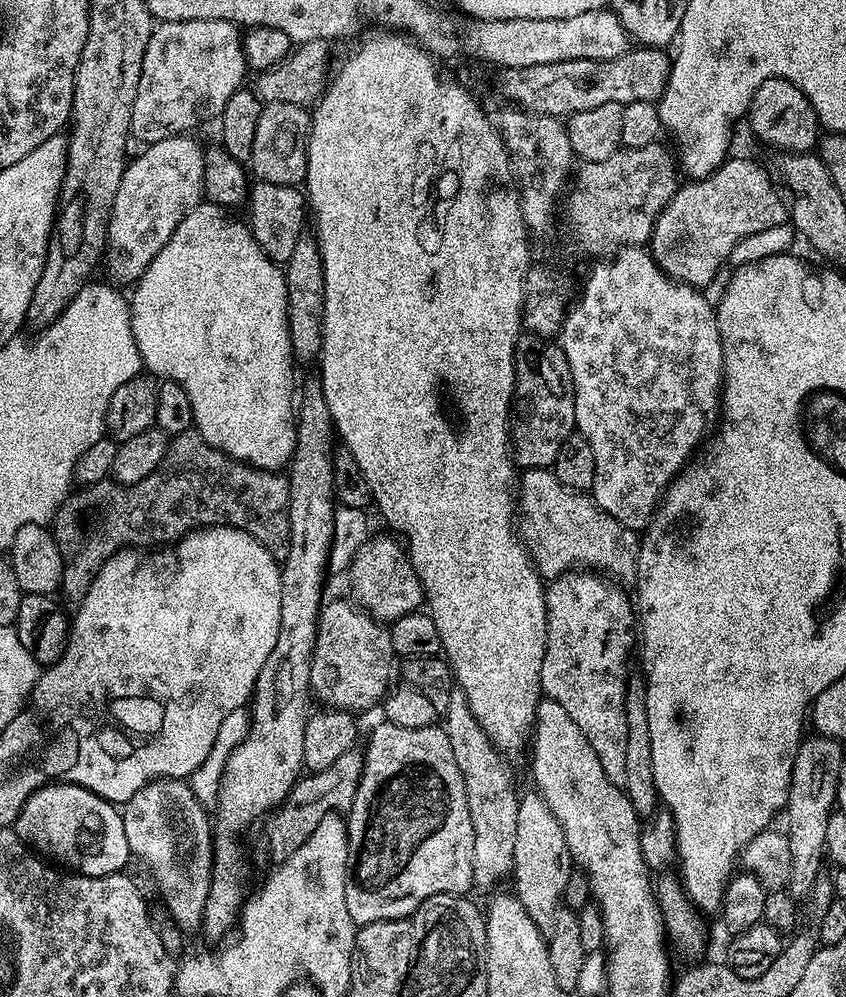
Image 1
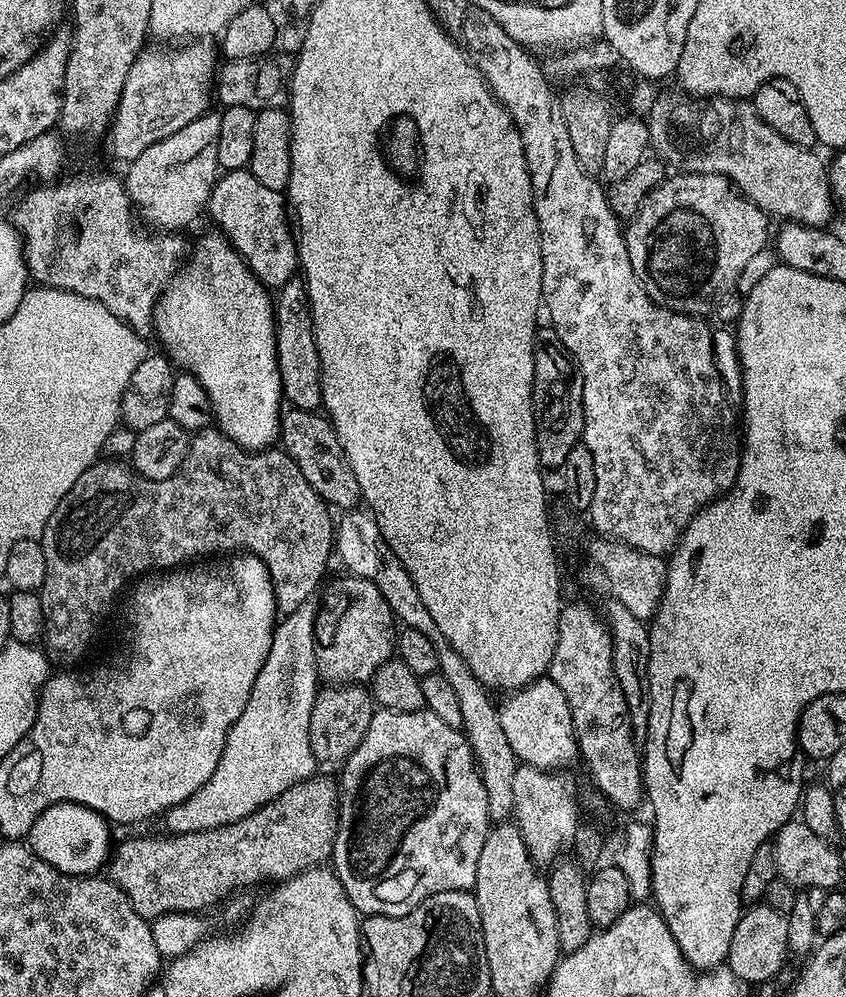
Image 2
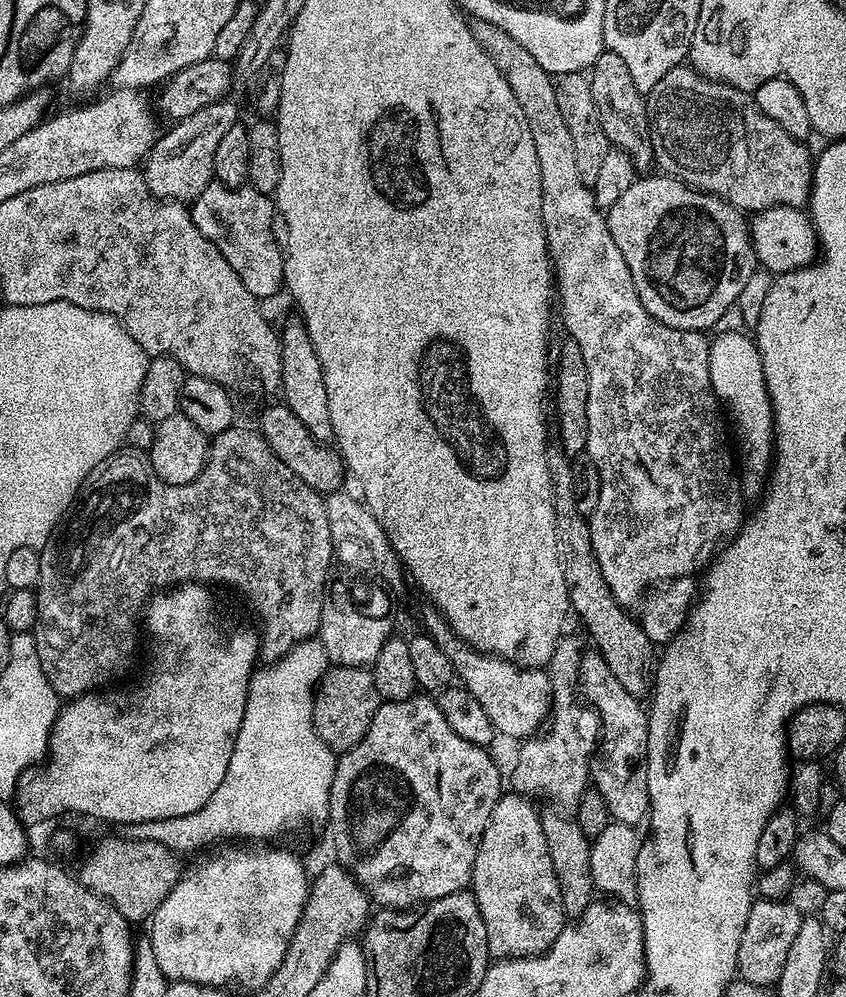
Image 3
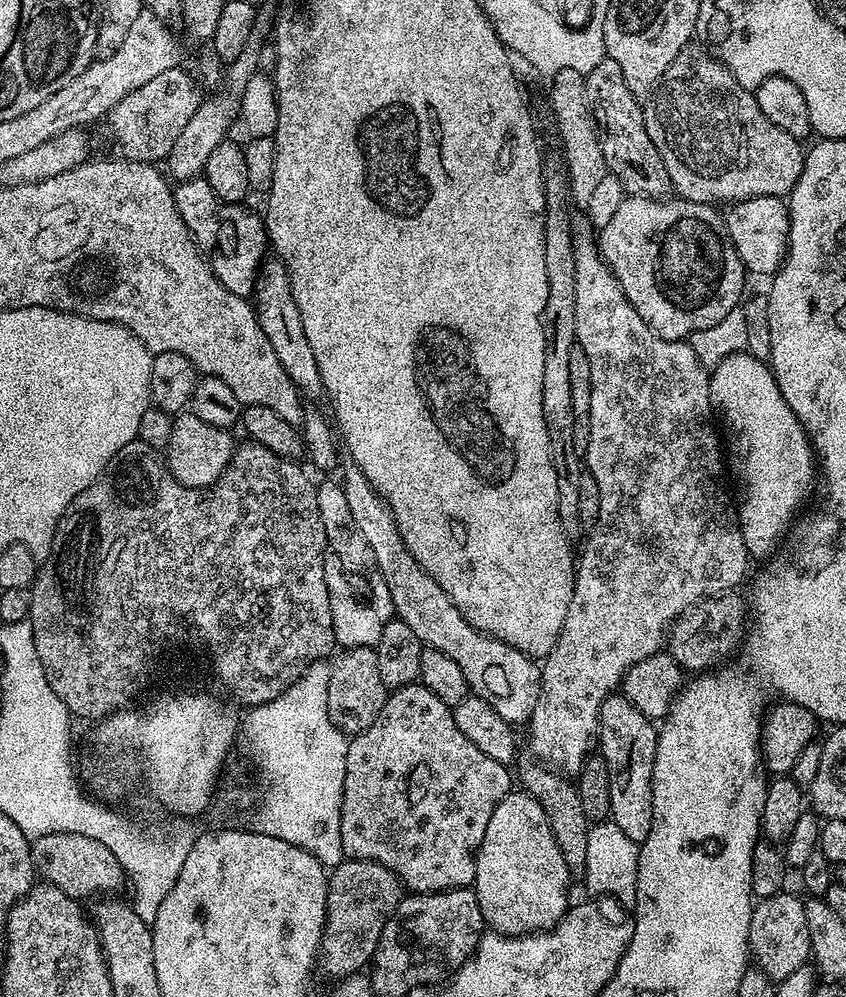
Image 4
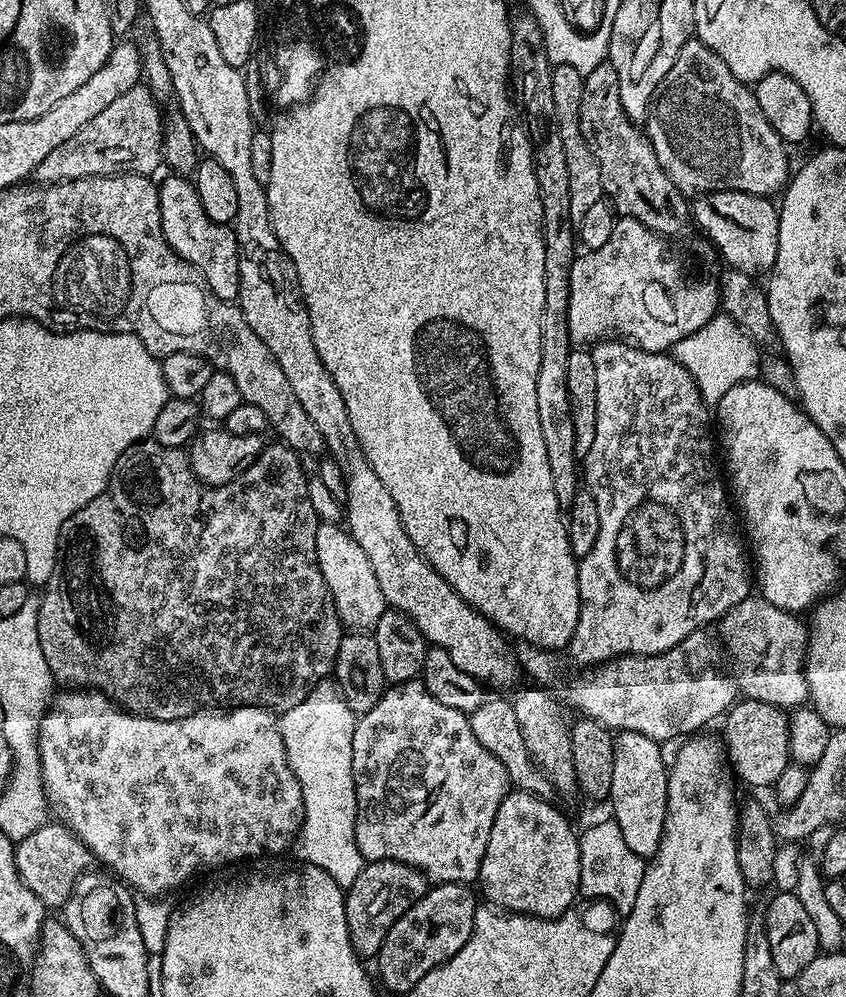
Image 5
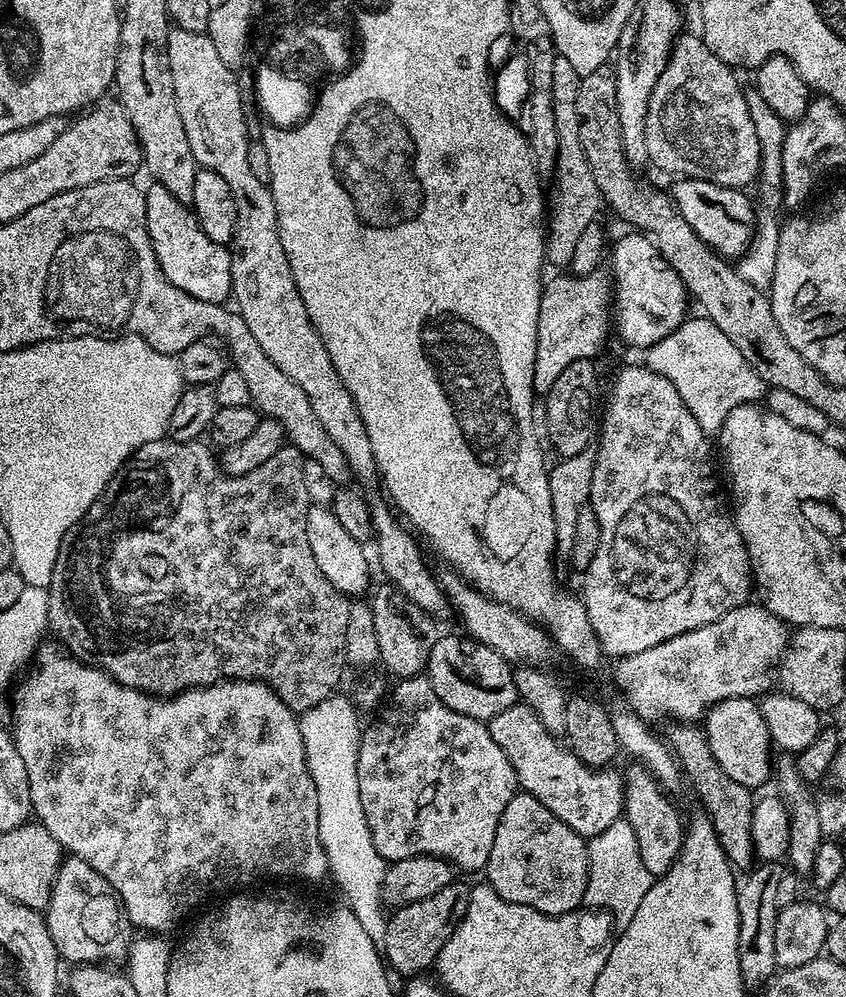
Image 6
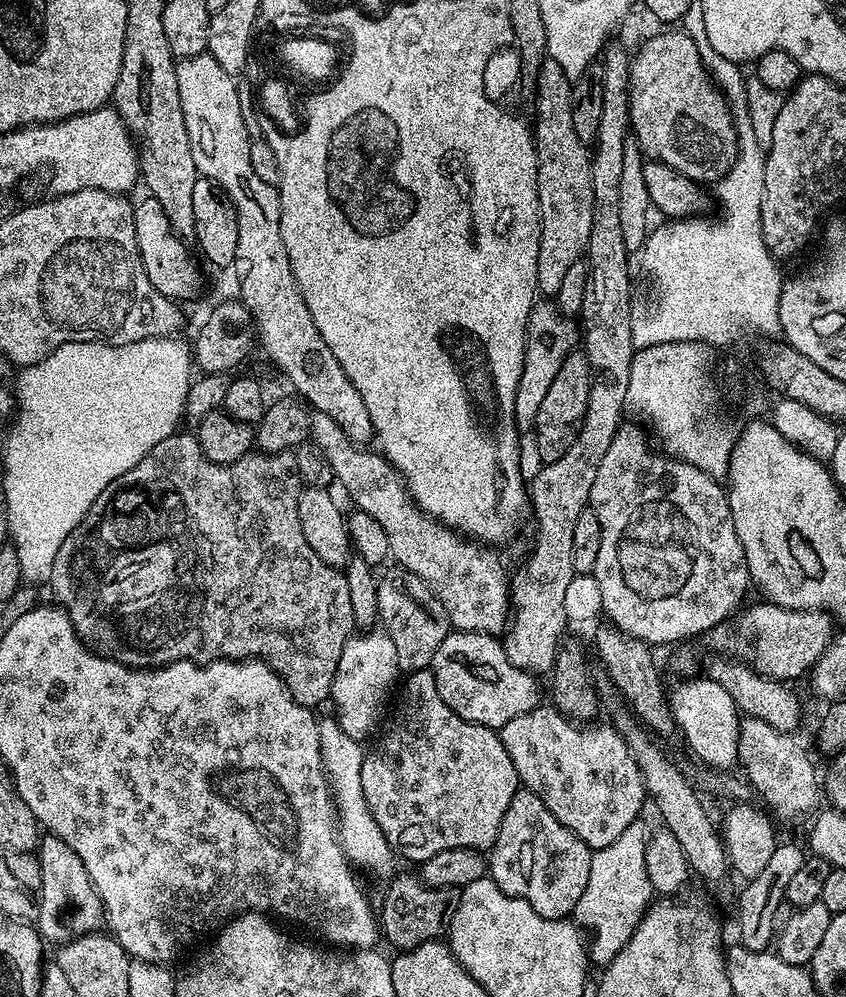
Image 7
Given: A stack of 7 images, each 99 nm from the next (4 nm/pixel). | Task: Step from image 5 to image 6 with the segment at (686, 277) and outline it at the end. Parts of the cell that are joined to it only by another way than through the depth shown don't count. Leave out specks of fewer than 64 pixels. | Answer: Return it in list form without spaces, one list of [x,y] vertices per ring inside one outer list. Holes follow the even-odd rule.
[[[632,235],[636,236],[624,236],[610,248],[612,284],[616,287],[616,324],[626,343],[647,350],[684,323],[689,315],[690,297],[682,278],[665,265],[655,243],[647,235]],[[556,274],[540,289],[538,306],[538,338],[532,390],[546,394],[554,386],[554,378],[570,366],[570,362],[592,360],[595,352],[608,340],[608,284],[600,274],[576,276]]]

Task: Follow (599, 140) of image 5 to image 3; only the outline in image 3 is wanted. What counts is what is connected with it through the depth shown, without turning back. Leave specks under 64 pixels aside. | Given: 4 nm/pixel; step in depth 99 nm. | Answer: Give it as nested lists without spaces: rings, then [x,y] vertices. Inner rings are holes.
[[[605,50],[601,56],[593,62],[590,69],[590,90],[594,94],[594,106],[598,106],[598,119],[602,121],[602,130],[606,130],[606,138],[609,145],[625,152],[633,162],[636,170],[653,167],[654,159],[651,146],[651,128],[648,125],[648,101],[645,93],[634,86],[634,78],[630,78],[630,70],[618,54]]]

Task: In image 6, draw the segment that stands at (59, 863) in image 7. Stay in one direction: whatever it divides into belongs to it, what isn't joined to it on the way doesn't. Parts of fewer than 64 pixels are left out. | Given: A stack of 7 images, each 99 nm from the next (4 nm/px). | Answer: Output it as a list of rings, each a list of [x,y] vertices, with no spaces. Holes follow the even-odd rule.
[[[68,858],[61,864],[46,919],[56,951],[65,961],[73,960],[71,963],[76,966],[123,961],[134,939],[130,918],[124,913],[124,905],[112,891],[110,882],[84,860]]]

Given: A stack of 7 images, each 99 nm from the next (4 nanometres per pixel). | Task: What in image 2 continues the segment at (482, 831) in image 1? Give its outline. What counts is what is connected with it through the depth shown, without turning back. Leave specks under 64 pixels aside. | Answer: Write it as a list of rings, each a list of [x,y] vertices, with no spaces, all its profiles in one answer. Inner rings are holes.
[[[376,532],[376,544],[362,548],[362,546],[352,546],[352,550],[342,550],[338,553],[338,560],[345,564],[347,571],[353,576],[361,576],[363,580],[372,580],[378,586],[378,590],[386,598],[390,610],[395,615],[397,621],[404,628],[413,628],[420,634],[426,634],[440,655],[440,675],[454,686],[454,694],[458,694],[458,704],[462,706],[462,716],[464,727],[462,729],[468,738],[468,745],[472,747],[472,755],[476,758],[476,769],[480,772],[482,782],[486,786],[486,798],[488,799],[488,818],[492,822],[504,822],[513,815],[514,806],[514,774],[518,767],[518,761],[514,750],[510,750],[510,741],[502,731],[502,722],[497,705],[492,704],[489,689],[478,678],[474,678],[474,670],[466,666],[462,654],[446,642],[442,635],[442,630],[438,630],[438,625],[434,618],[430,618],[430,610],[426,610],[426,605],[422,602],[422,594],[418,594],[418,586],[406,574],[406,566],[390,550],[386,538]]]

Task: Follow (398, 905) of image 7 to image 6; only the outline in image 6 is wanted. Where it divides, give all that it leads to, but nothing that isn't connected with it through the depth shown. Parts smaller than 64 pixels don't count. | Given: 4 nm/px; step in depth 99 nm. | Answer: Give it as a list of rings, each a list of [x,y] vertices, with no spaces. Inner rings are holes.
[[[453,882],[442,886],[438,894],[430,894],[430,898],[422,898],[422,902],[403,904],[388,916],[382,955],[395,975],[397,972],[403,978],[416,978],[435,965],[442,946],[446,946],[450,934],[464,915],[469,891],[469,885]]]

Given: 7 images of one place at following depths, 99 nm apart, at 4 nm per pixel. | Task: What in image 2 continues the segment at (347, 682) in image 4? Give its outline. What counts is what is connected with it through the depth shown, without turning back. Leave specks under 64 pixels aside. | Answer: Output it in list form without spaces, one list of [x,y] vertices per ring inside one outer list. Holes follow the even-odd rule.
[[[332,684],[324,686],[316,693],[316,701],[310,710],[310,750],[321,765],[343,765],[354,750],[366,738],[366,730],[370,730],[370,722],[374,711],[372,693],[367,687],[358,684]]]

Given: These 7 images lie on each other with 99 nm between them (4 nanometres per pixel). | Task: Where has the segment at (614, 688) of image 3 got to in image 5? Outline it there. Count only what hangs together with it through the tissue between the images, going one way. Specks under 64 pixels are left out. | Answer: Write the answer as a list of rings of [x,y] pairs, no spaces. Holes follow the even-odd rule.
[[[621,732],[615,737],[614,776],[610,787],[611,819],[615,820],[618,830],[622,830],[623,840],[630,845],[634,854],[650,858],[658,850],[664,833],[664,823],[668,817],[668,769],[664,756],[660,753],[661,745],[646,738],[646,734]]]

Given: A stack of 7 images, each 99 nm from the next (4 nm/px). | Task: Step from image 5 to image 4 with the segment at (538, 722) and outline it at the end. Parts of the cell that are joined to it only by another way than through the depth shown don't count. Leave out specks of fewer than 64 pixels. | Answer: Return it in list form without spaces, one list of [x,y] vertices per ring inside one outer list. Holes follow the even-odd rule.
[[[535,758],[527,759],[524,761],[521,759],[515,765],[515,779],[518,781],[519,787],[532,795],[538,802],[538,806],[542,806],[542,810],[546,810],[550,830],[558,842],[558,850],[562,850],[562,858],[566,858],[569,873],[583,873],[586,866],[586,838],[588,837],[590,821],[582,812],[581,799],[576,784],[567,775],[557,772],[555,768],[541,764]]]

